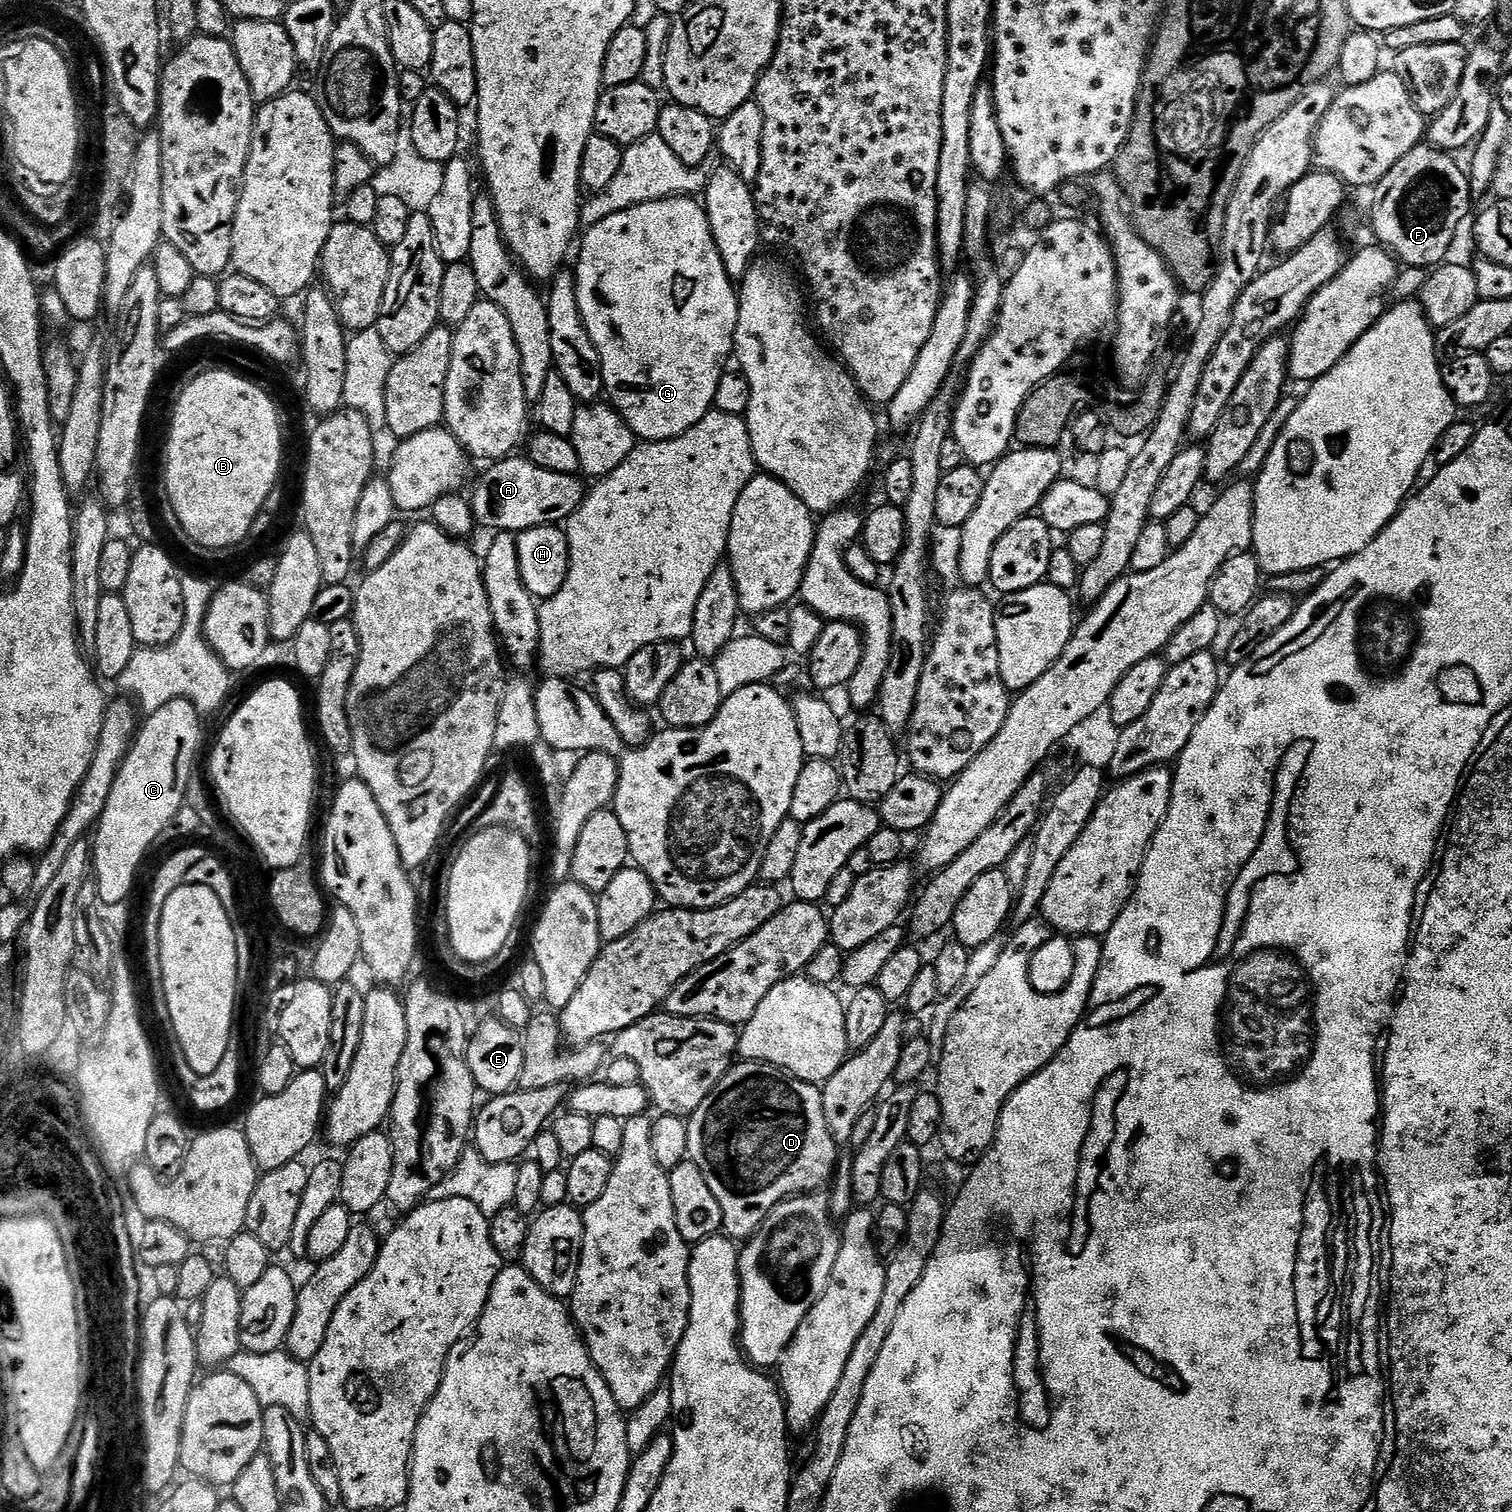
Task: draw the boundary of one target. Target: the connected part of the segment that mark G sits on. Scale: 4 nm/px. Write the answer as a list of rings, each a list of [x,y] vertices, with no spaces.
[[[676,195],[664,200],[648,201],[604,218],[597,225],[589,227],[583,236],[578,244],[580,257],[576,260],[576,268],[574,267],[578,310],[582,310],[582,322],[586,322],[586,330],[590,330],[590,338],[594,338],[594,346],[598,346],[598,354],[602,358],[602,378],[607,399],[641,441],[669,440],[686,434],[686,430],[694,427],[707,412],[713,411],[718,382],[734,356],[740,309],[737,285],[726,274],[726,266],[722,266],[722,254],[718,254],[718,246],[714,242],[714,234],[710,230],[703,203],[691,195]]]

